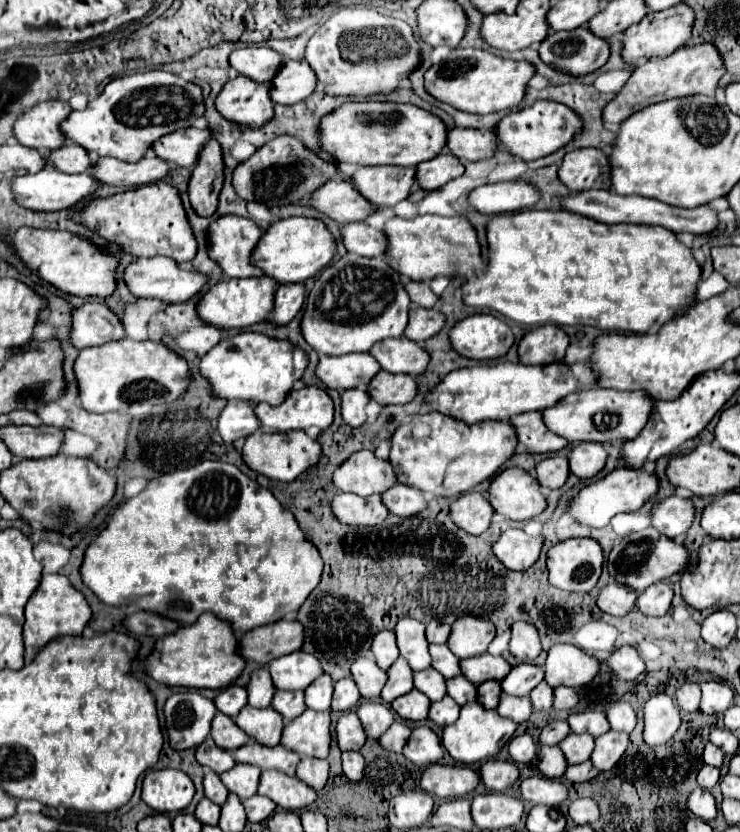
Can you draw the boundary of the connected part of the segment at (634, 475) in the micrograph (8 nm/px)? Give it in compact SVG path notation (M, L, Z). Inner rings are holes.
M621 466L607 474L605 478L591 482L585 486L579 496L569 506L569 512L575 516L575 520L583 526L591 528L603 528L609 524L609 520L621 512L635 512L639 510L645 502L649 502L655 494L659 492L659 478L655 472L645 472L645 470L633 470L627 466Z

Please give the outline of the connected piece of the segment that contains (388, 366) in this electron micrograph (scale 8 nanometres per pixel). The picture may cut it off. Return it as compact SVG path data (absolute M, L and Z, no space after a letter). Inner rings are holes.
M401 336L401 338L387 338L383 342L377 342L371 352L377 362L381 362L381 368L387 370L387 372L393 372L393 374L409 374L409 376L419 376L427 370L429 362L431 362L431 356L429 352Z

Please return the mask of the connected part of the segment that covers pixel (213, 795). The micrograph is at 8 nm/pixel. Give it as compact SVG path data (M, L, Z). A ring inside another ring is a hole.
M205 770L205 778L203 778L203 786L205 786L205 796L209 796L209 800L223 804L227 798L227 790L221 782L221 778L213 772L213 770Z

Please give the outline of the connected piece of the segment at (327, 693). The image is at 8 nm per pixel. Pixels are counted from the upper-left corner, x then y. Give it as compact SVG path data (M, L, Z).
M329 674L319 676L307 690L305 690L305 704L311 710L329 710L331 696L333 696L335 680Z

